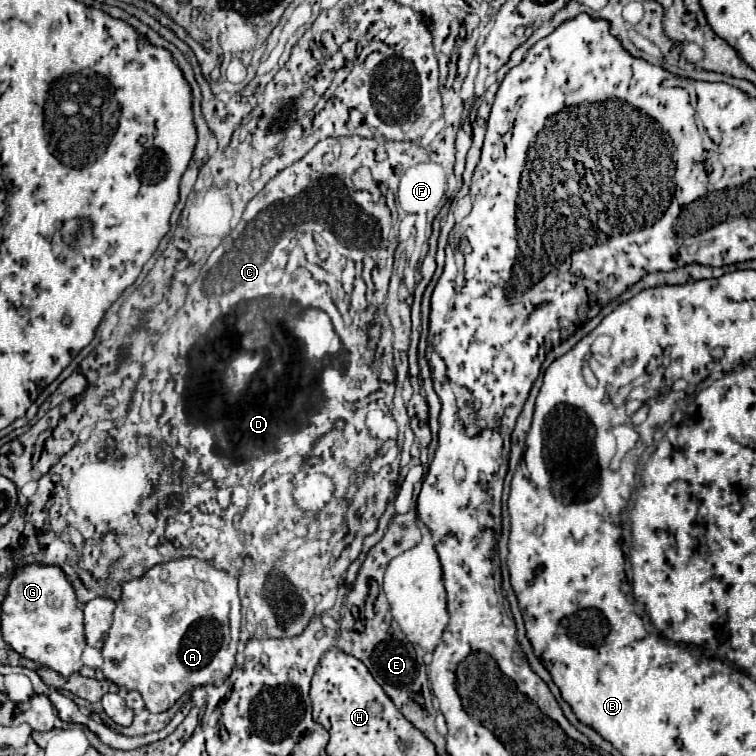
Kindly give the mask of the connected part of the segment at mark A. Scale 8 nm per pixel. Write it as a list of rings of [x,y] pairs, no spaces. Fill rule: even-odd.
[[[199,558],[171,560],[167,564],[153,566],[141,578],[125,582],[123,584],[123,596],[117,602],[117,608],[115,608],[113,626],[111,626],[109,636],[105,640],[105,646],[103,646],[103,666],[101,666],[103,676],[109,682],[113,682],[115,686],[119,686],[119,690],[123,690],[123,692],[137,690],[143,696],[145,706],[147,706],[149,712],[165,712],[165,710],[169,710],[185,692],[189,692],[189,690],[193,690],[197,686],[207,686],[207,684],[219,686],[219,684],[223,684],[227,680],[227,676],[231,674],[233,666],[235,666],[235,652],[229,650],[229,642],[231,642],[231,618],[229,618],[229,614],[231,614],[231,608],[233,608],[233,600],[239,600],[239,596],[237,596],[237,580],[233,576],[229,576],[227,572],[223,572],[223,570],[213,568],[211,562],[205,562],[205,560],[199,560]]]

